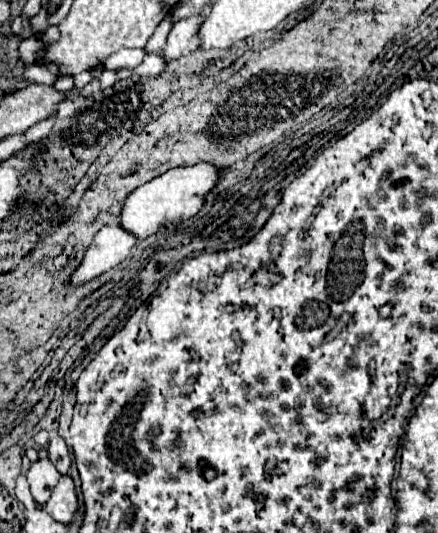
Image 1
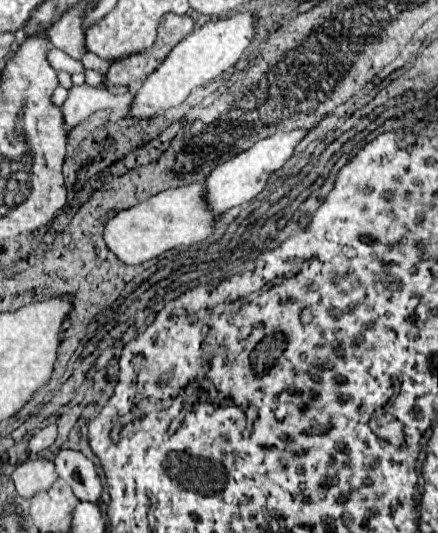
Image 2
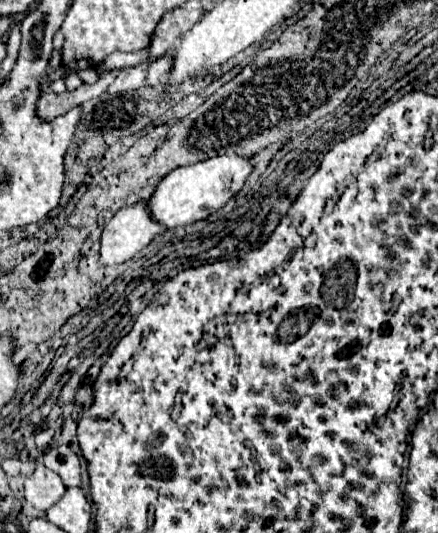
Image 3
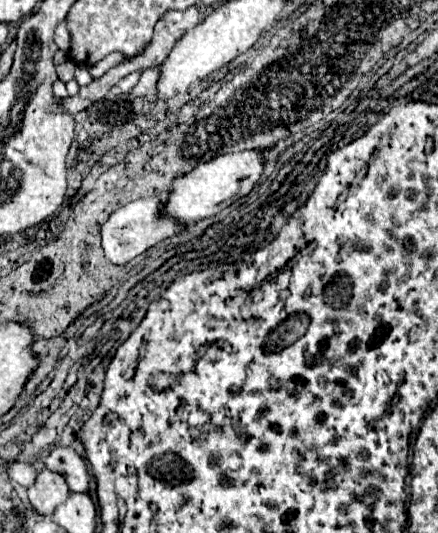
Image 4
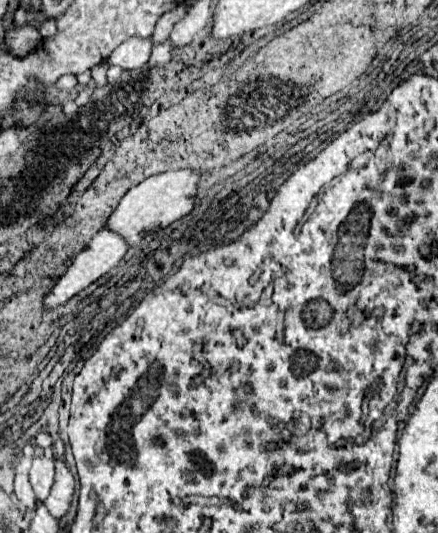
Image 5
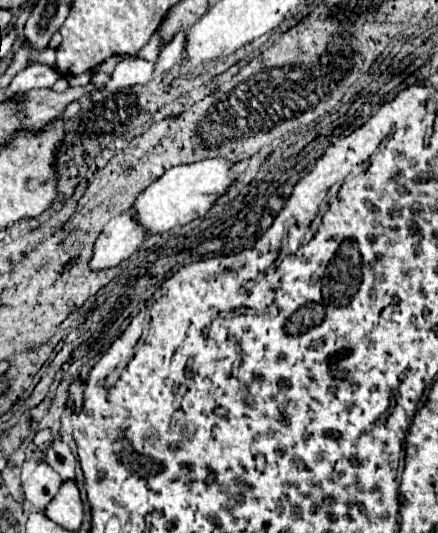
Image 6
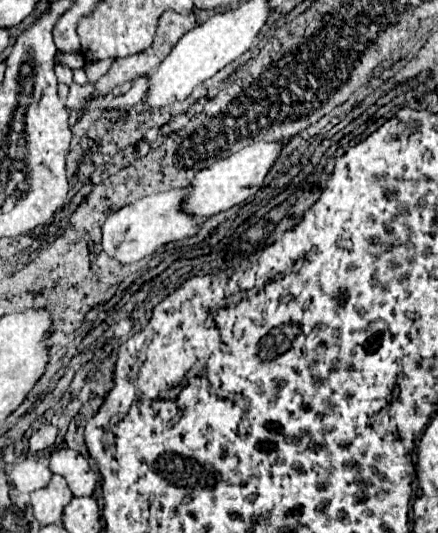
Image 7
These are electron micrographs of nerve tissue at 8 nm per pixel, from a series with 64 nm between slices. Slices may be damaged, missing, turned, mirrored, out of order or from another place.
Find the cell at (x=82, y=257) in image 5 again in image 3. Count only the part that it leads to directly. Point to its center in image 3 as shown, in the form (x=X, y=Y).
(x=131, y=230)

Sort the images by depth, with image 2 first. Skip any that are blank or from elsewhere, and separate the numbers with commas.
2, 7, 4, 3, 6, 1, 5

